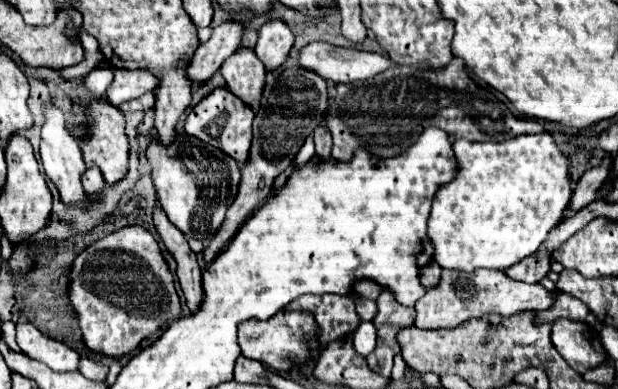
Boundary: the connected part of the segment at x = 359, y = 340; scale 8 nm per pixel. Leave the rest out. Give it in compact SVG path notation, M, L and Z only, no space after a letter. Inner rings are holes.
M361 322L359 330L353 332L353 348L361 356L367 356L375 348L375 326L371 322Z

